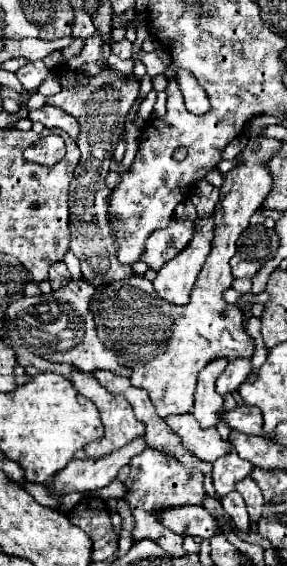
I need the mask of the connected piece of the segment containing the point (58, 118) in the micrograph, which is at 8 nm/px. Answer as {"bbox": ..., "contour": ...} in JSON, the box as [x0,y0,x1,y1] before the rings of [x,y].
{"bbox":[28,105,80,139],"contour":[[[46,105],[46,107],[34,109],[34,111],[28,113],[28,117],[30,117],[32,121],[40,121],[44,127],[60,127],[60,129],[68,131],[68,135],[70,135],[72,139],[78,137],[78,129],[80,129],[80,127],[78,127],[78,121],[76,121],[72,115],[68,115],[68,113],[64,113],[62,109],[58,109],[58,107]]]}

